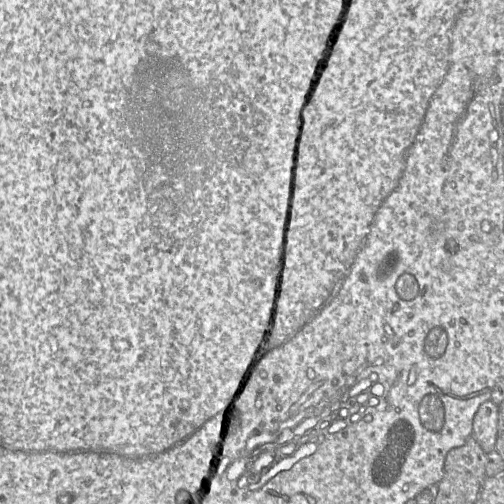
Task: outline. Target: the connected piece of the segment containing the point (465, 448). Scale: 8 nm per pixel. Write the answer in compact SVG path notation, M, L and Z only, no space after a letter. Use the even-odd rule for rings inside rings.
M471 436L467 442L451 449L444 461L444 471L468 471L479 480L486 478L487 454Z

